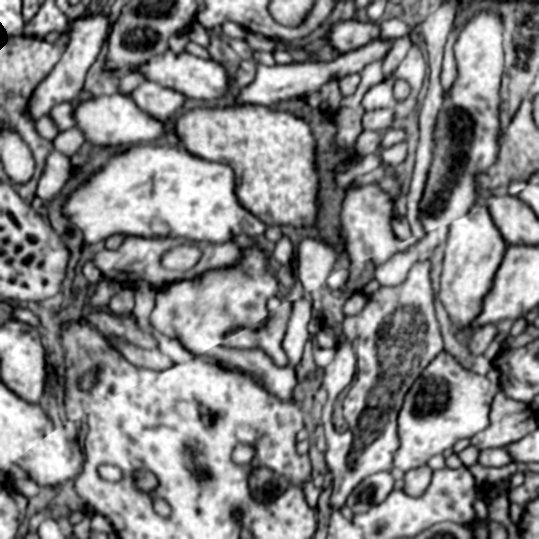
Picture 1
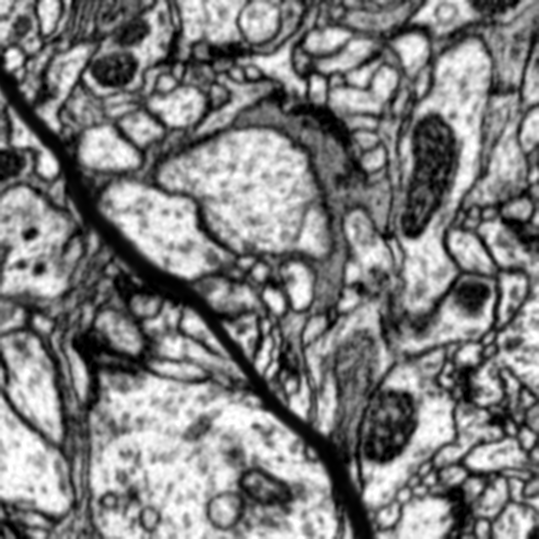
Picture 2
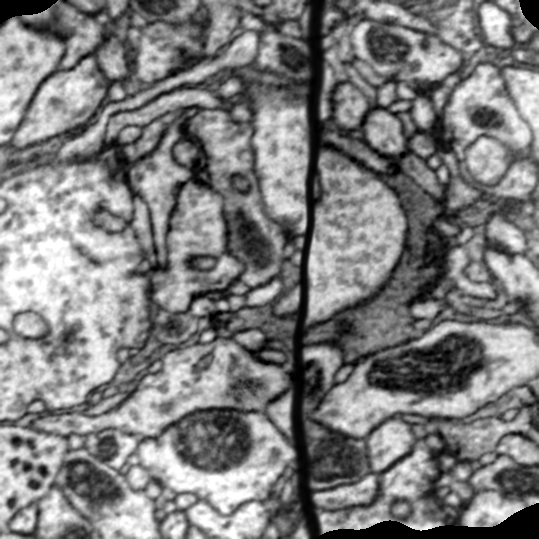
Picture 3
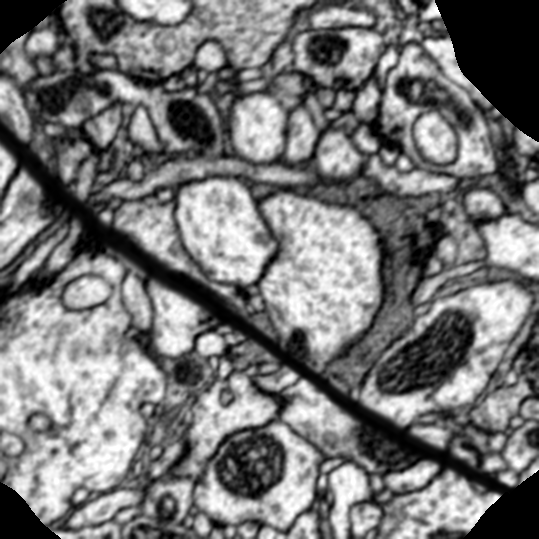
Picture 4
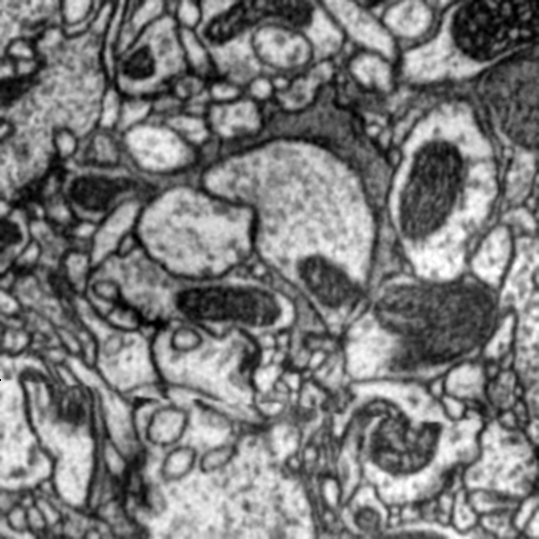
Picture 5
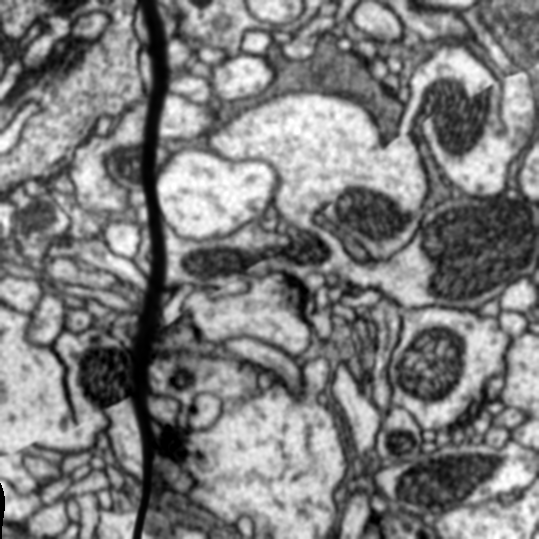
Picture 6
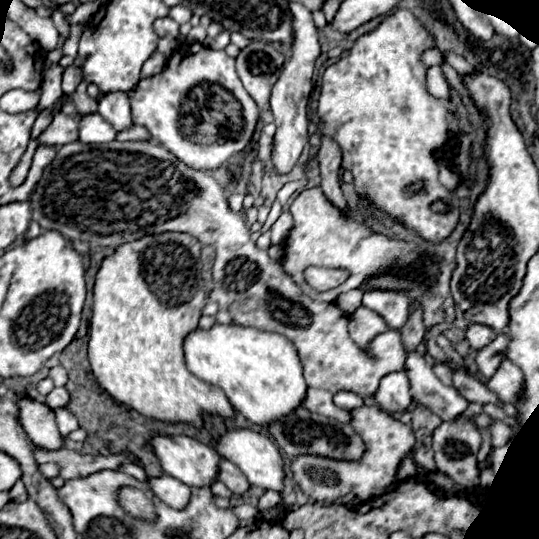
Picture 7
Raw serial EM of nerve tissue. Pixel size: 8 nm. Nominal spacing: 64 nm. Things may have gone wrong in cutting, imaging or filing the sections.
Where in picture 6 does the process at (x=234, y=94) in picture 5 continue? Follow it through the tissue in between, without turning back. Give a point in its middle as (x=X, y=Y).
(x=213, y=56)

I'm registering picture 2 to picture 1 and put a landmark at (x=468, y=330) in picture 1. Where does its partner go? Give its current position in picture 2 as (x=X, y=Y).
(x=425, y=347)

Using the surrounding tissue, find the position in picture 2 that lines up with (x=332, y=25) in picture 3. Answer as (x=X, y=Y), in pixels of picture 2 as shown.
(x=77, y=102)

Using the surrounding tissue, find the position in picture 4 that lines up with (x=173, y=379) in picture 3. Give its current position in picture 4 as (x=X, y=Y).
(x=204, y=420)

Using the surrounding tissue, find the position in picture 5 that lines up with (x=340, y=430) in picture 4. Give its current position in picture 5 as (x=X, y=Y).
(x=422, y=346)

